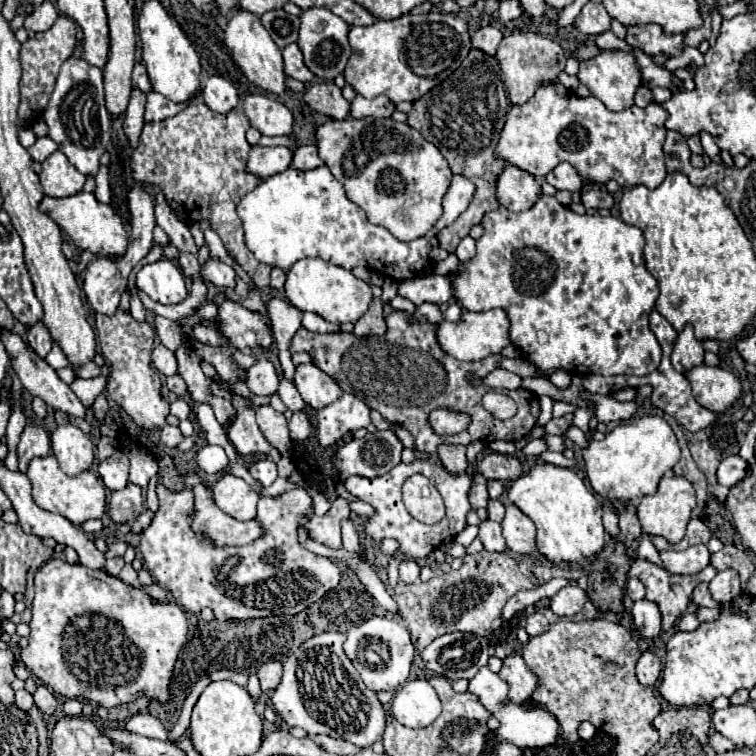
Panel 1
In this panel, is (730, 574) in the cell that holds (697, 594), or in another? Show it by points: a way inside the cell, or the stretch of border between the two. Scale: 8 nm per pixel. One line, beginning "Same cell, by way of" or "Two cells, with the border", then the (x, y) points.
Two cells, with the border (707, 582), (711, 598), (714, 599), (715, 602), (718, 602), (720, 605)

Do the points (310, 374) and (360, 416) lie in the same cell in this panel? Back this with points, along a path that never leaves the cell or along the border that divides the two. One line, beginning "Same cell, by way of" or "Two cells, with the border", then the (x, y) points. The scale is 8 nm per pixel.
Two cells, with the border (315, 412), (317, 410), (323, 409), (324, 407), (327, 407), (328, 405), (331, 405), (332, 403), (334, 403), (334, 401), (337, 401), (345, 392)

